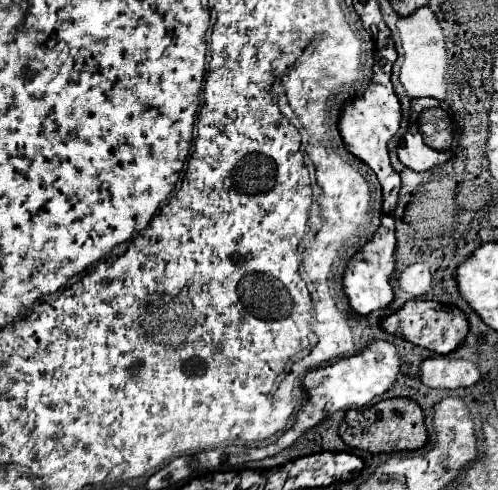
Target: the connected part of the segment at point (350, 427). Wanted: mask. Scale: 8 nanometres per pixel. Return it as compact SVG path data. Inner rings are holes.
M389 398L363 410L349 410L343 422L339 424L339 436L347 446L375 452L375 454L417 450L427 442L423 410L415 400L409 398Z

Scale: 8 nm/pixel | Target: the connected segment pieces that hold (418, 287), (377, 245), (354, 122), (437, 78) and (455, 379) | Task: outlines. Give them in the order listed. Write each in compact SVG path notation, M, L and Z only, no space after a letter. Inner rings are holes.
M413 264L401 272L397 284L403 292L411 294L413 298L419 298L433 286L433 274L427 264Z
M383 216L373 238L347 262L347 270L343 274L343 290L355 312L365 316L371 314L373 310L385 308L393 300L393 288L389 280L395 268L396 244L395 219L393 216Z
M349 100L343 106L341 120L339 120L339 132L345 140L347 150L357 158L361 158L377 174L379 184L383 188L382 212L385 215L394 212L399 200L399 188L401 188L399 174L393 170L387 148L389 138L399 130L399 120L401 120L401 108L349 108Z
M421 6L419 10L411 12L409 16L399 18L397 28L401 32L405 60L401 64L401 84L407 90L409 98L447 98L447 50L445 50L445 36L441 26L429 6Z
M433 356L419 366L419 378L427 388L465 388L479 382L481 372L477 364L451 356Z

